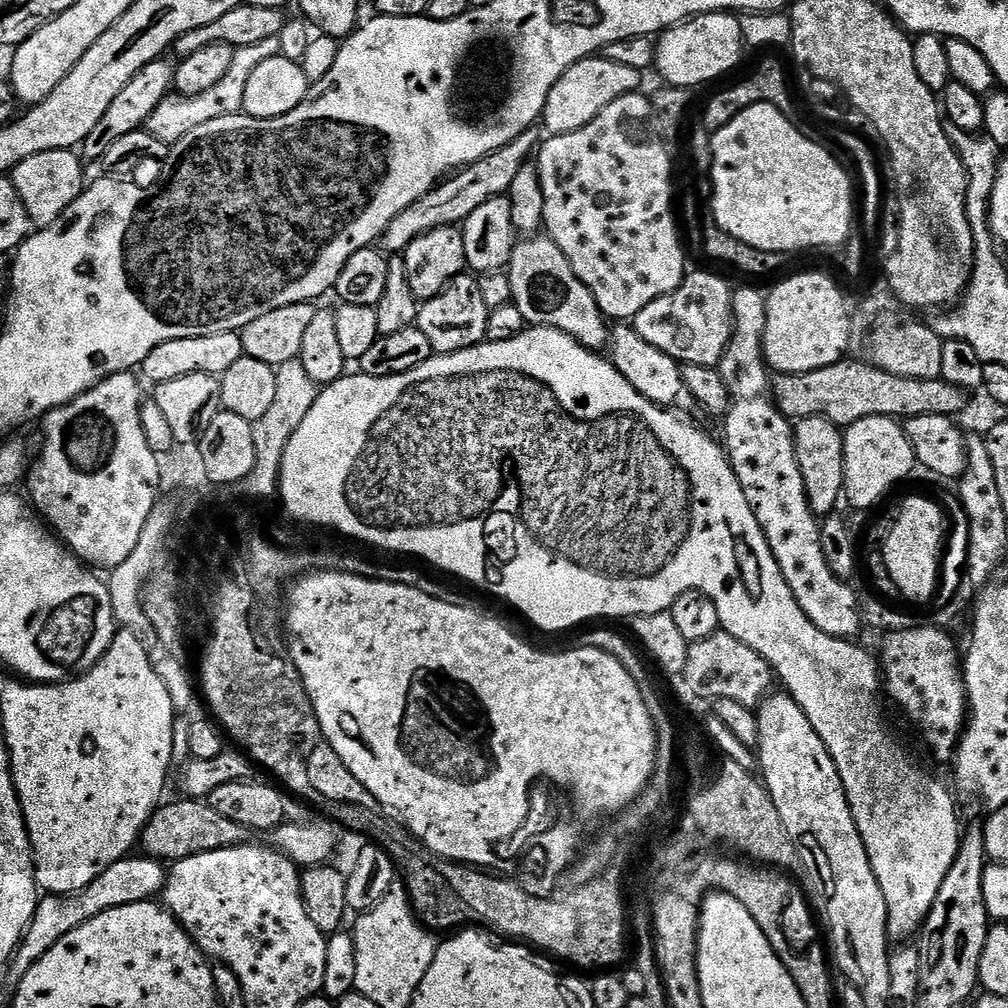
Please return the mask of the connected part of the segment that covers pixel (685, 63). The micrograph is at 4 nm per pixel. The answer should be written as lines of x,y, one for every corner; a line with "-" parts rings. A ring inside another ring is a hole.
707,12
659,33
654,68
664,75
665,85
696,90
699,84
708,84
734,71
744,52
746,45
740,16
730,12

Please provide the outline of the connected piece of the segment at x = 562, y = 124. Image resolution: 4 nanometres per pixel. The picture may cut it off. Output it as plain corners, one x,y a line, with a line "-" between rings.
600,54
579,60
577,64
570,66
570,70
562,74
562,78
558,78
558,82
554,82
546,98
542,117
545,133
561,136
574,130
582,130
582,126
594,122
594,118
598,118
598,114
602,114
602,110
606,110
610,102
614,102
619,96
637,91
641,87
640,80
642,73
634,70
634,66
610,62

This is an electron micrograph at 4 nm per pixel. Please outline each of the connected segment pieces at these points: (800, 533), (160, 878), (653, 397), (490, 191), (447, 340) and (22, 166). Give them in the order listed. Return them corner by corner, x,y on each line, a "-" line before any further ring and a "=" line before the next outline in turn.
737,287
732,294
732,337
722,354
720,377
728,387
730,403
728,414
723,417
724,440
728,461
732,463
734,474
742,486
742,494
746,494
746,502
750,502
750,510
754,510
754,518
758,518
758,526
762,526
762,534
806,618
831,636
856,638
862,629
862,617
856,599
856,588
851,583
842,581
830,570
826,562
826,554
822,554
820,545
820,525
815,512
808,505
806,486
802,482
802,470
798,470
796,454
796,433
793,421
783,416
769,399
770,369
764,363
764,331
766,330
765,293
756,288
=
127,856
112,863
82,892
67,897
48,894
40,900
38,910
35,911
34,922
30,924
30,930
24,935
20,949
12,957
10,973
12,972
13,981
19,982
28,973
30,966
38,962
38,958
42,958
42,954
46,954
46,950
50,950
54,942
70,934
70,930
82,926
90,918
108,909
155,899
164,890
168,881
165,865
149,856
134,857
=
617,323
611,329
610,336
610,349
612,348
610,363
619,370
622,378
626,378
626,382
630,382
630,386
634,386
634,390
638,390
638,394
642,394
642,398
669,410
693,407
692,395
682,382
680,373
682,365
679,360
670,358
670,354
658,350
658,346
650,346
650,342
646,342
646,338
639,336
635,327
627,323
=
532,130
524,132
518,138
514,138
512,144
494,150
489,156
483,156
478,162
467,164
465,168
459,169
455,174
449,175
447,179
437,184
431,192
427,192
418,202
406,206
406,210
402,210
402,214
398,214
398,218
394,218
394,222
390,222
390,226
386,226
382,237
383,251
388,254
403,253
404,249
410,246
410,242
414,242
414,238
418,238
430,230
438,230
442,226
463,225
464,220
470,218
470,214
474,214
474,210
478,210
478,206
482,206
482,202
490,202
490,198
498,198
508,193
510,182
514,182
518,170
522,170
522,166
529,163
531,156
528,155
531,152
533,155
537,151
538,139
536,140
534,133
535,131
=
461,274
455,276
438,294
434,294
434,298
423,301
417,307
415,327
420,328
422,334
426,334
433,353
457,352
458,350
473,348
475,344
485,343
489,313
490,310
486,306
485,300
482,299
482,293
478,290
477,277
472,274
=
63,148
34,154
12,169
10,179
14,190
18,190
18,198
22,198
22,206
26,206
26,214
37,229
53,227
60,215
83,194
86,187
83,166
75,151

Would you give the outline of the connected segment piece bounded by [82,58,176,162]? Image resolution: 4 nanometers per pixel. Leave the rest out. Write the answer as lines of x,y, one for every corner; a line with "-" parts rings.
161,58
142,66
142,70
138,70
138,74
134,74
134,78
130,78
130,82
126,82
122,94
118,94
118,98
114,98
114,102
110,102
110,110
106,110
106,114
102,114
102,122
98,122
98,126
94,126
94,130
90,130
90,134
84,139
83,159
85,161
103,161
106,150
115,140
131,132
141,131
147,125
150,114
154,114
154,110
163,100
169,99
175,73
176,64
168,61
168,58

